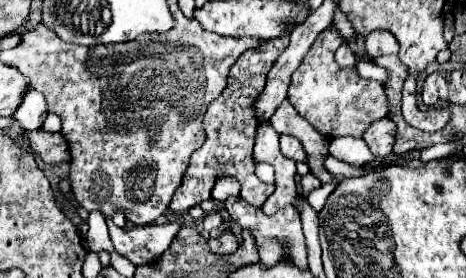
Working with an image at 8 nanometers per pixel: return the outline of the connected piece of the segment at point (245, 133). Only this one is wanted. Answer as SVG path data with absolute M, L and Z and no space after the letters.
M284 32L284 36L280 38L266 40L262 48L244 52L230 68L226 90L220 94L218 100L214 100L208 106L208 112L204 116L204 130L208 138L202 144L202 148L198 148L190 158L190 166L182 178L182 186L174 192L174 198L170 202L172 212L186 212L188 208L208 200L216 178L222 178L222 176L236 178L242 186L240 196L256 208L262 208L266 198L274 192L276 188L274 184L264 184L254 174L252 148L254 148L254 136L258 128L258 120L254 118L254 102L256 102L256 96L264 90L266 76L272 64L278 60L278 56L284 52L286 46L288 46L288 34Z

